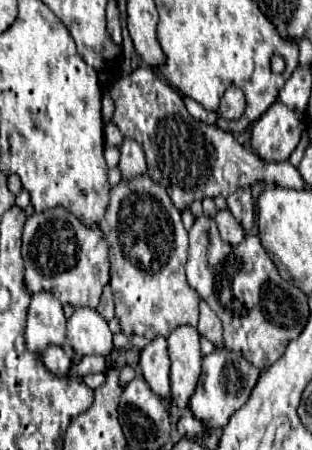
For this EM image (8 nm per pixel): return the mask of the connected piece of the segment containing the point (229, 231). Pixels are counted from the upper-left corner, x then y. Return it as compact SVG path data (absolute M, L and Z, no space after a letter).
M221 210L217 216L215 216L215 222L219 226L219 234L225 242L229 242L231 246L237 246L243 242L245 238L245 232L241 228L241 224L233 218L233 214L229 214L229 210Z

